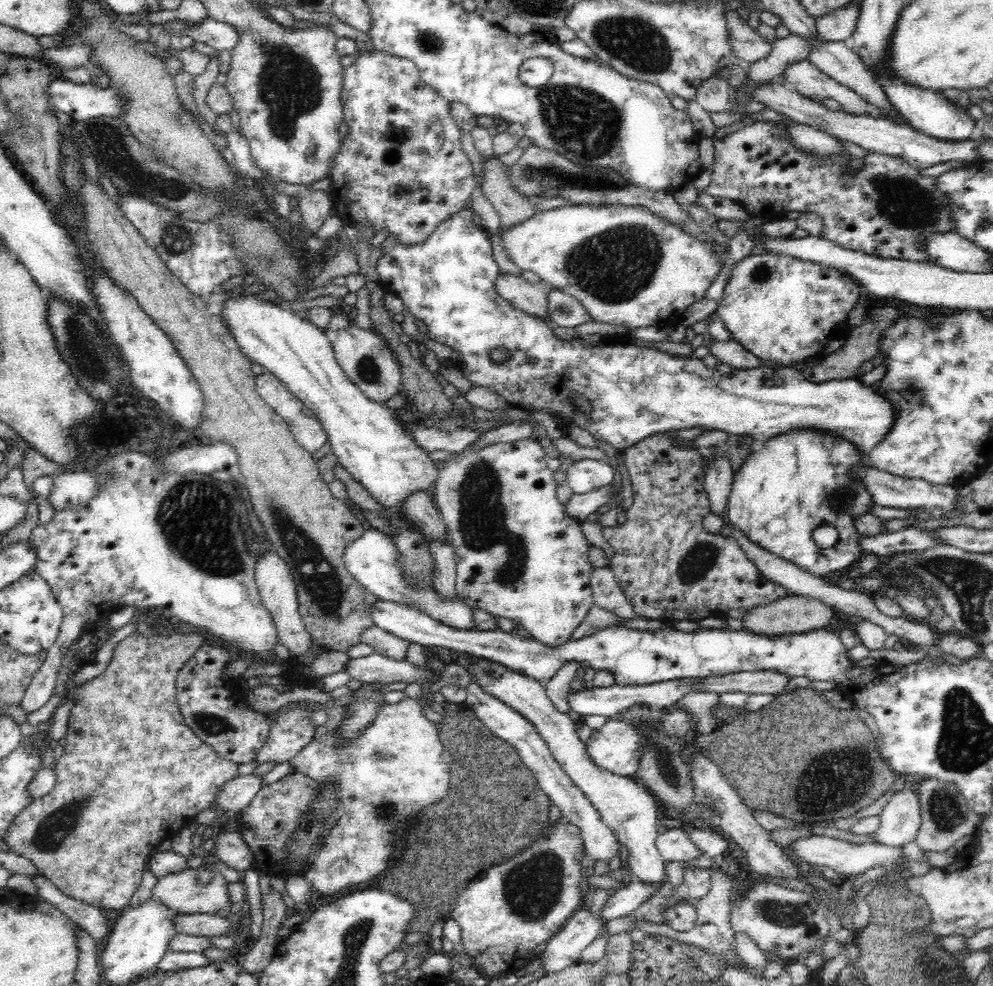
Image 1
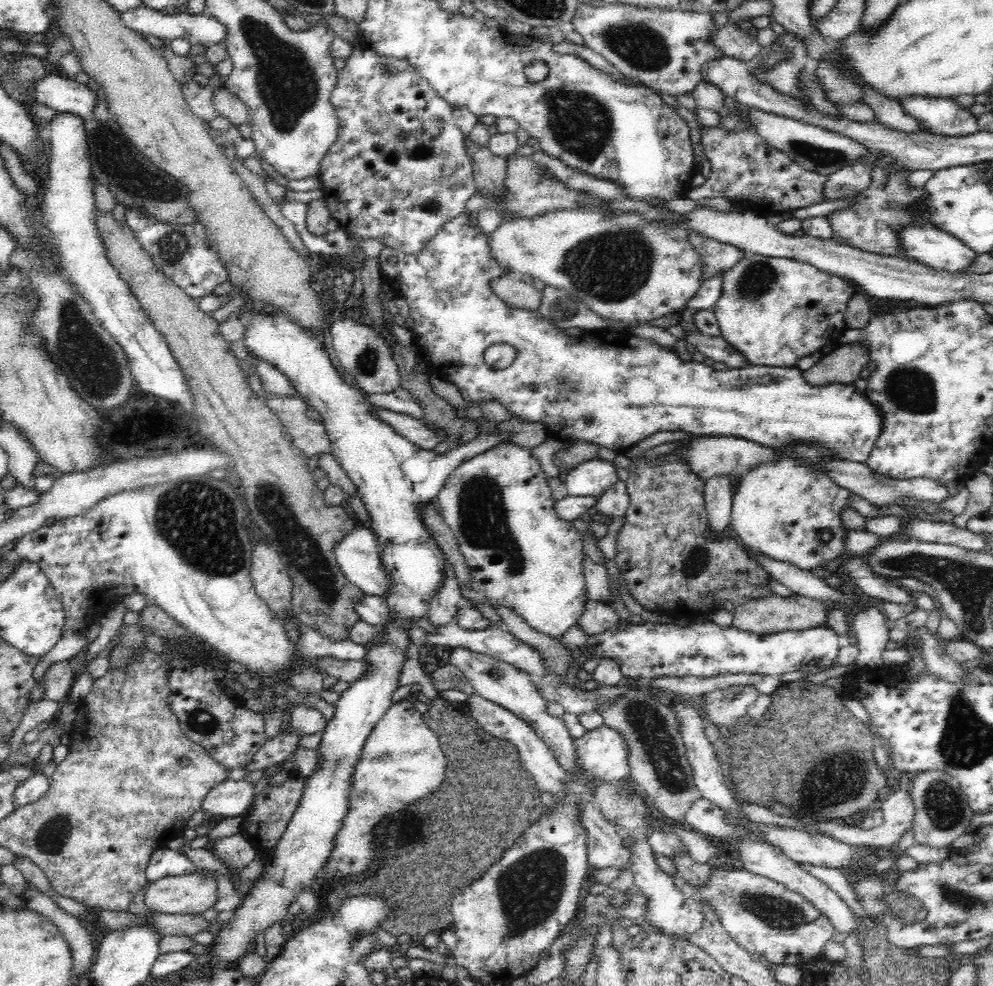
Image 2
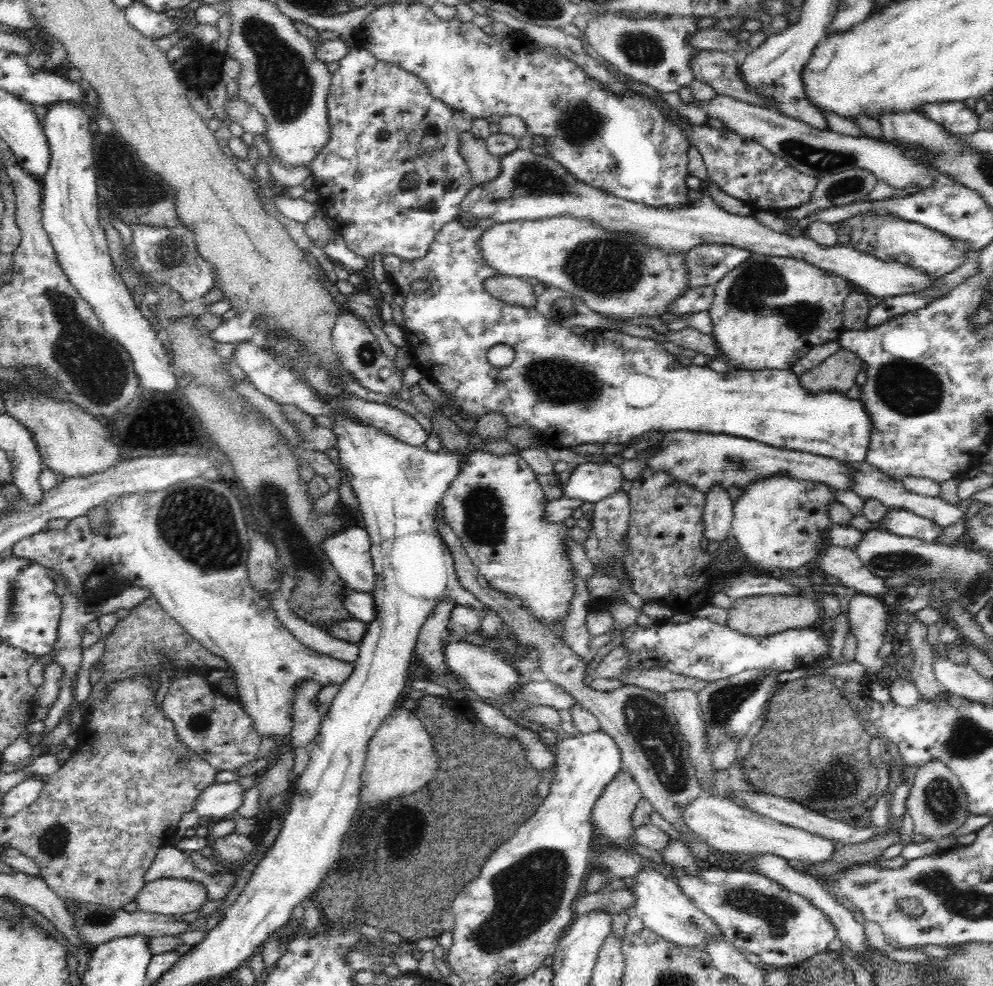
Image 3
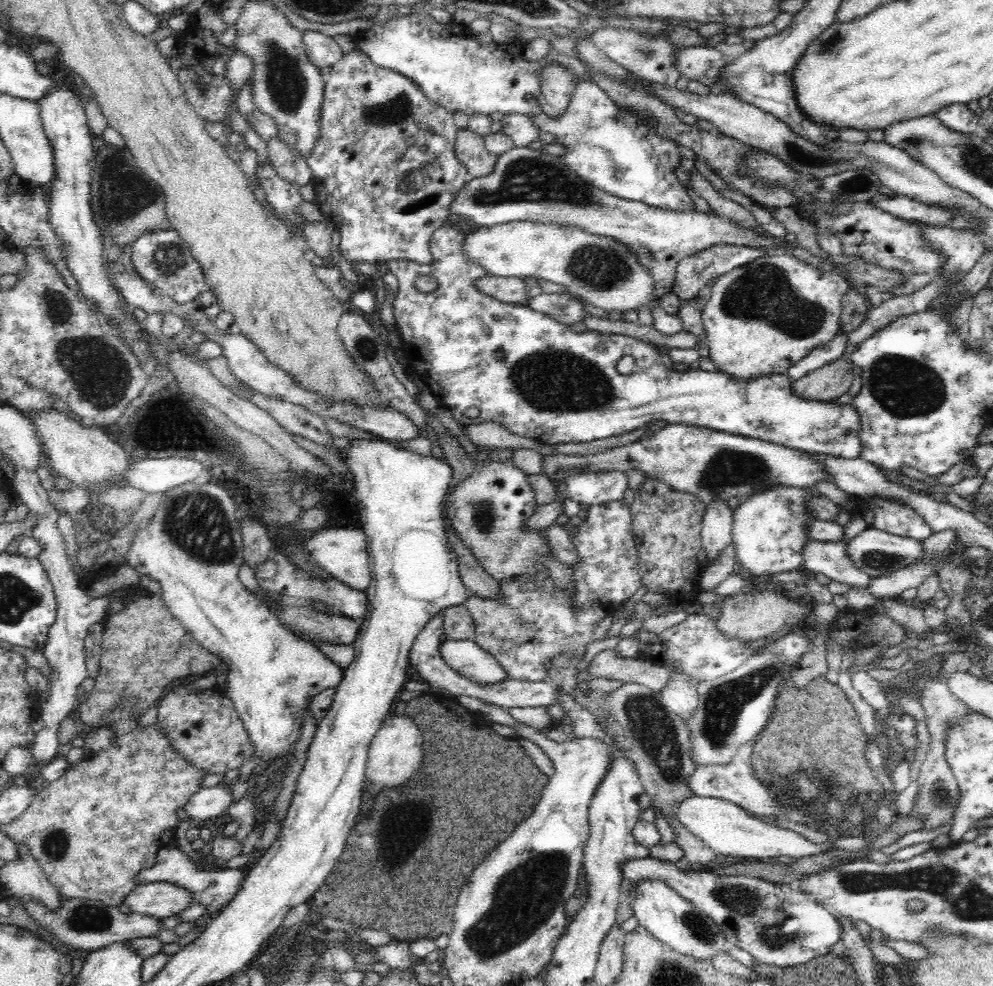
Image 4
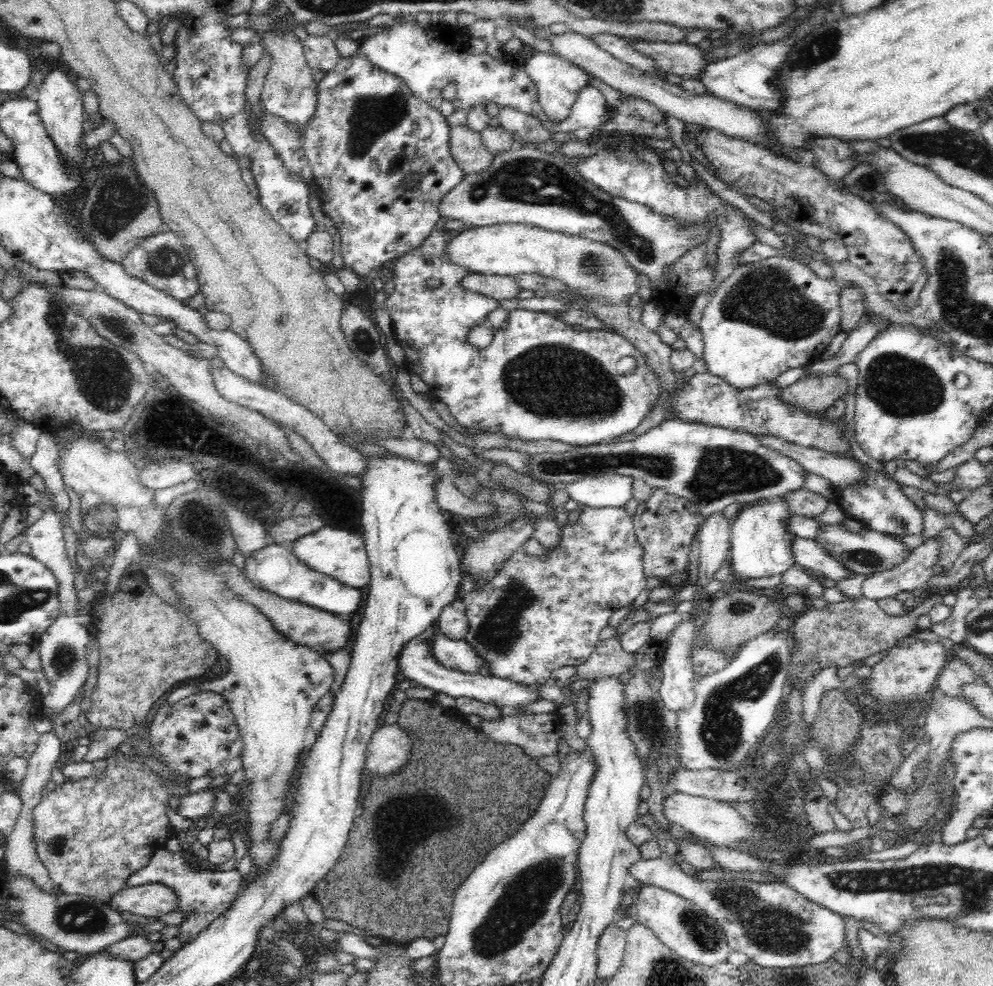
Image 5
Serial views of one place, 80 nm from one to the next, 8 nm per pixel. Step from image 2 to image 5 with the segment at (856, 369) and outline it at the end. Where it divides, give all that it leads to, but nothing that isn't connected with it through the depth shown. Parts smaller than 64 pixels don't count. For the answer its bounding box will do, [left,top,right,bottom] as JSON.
[779,375,847,416]

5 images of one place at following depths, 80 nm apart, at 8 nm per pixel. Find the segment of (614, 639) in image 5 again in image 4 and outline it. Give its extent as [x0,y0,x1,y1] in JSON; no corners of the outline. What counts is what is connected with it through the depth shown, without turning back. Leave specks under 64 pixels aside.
[586,648,670,691]

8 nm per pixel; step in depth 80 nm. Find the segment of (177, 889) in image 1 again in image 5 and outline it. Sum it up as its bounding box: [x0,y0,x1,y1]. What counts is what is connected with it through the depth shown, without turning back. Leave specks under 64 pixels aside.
[106,884,177,921]

